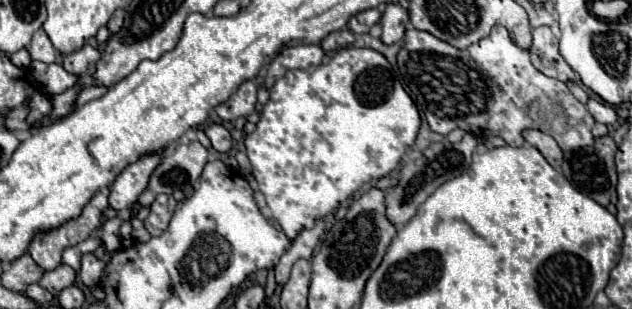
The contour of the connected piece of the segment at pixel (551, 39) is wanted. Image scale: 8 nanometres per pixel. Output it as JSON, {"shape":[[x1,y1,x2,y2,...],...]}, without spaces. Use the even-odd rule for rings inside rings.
{"shape":[[536,27,532,31,532,47,530,47,530,61,532,65,548,77,558,81,578,81,570,65,558,51,558,37,552,33,550,27]]}

